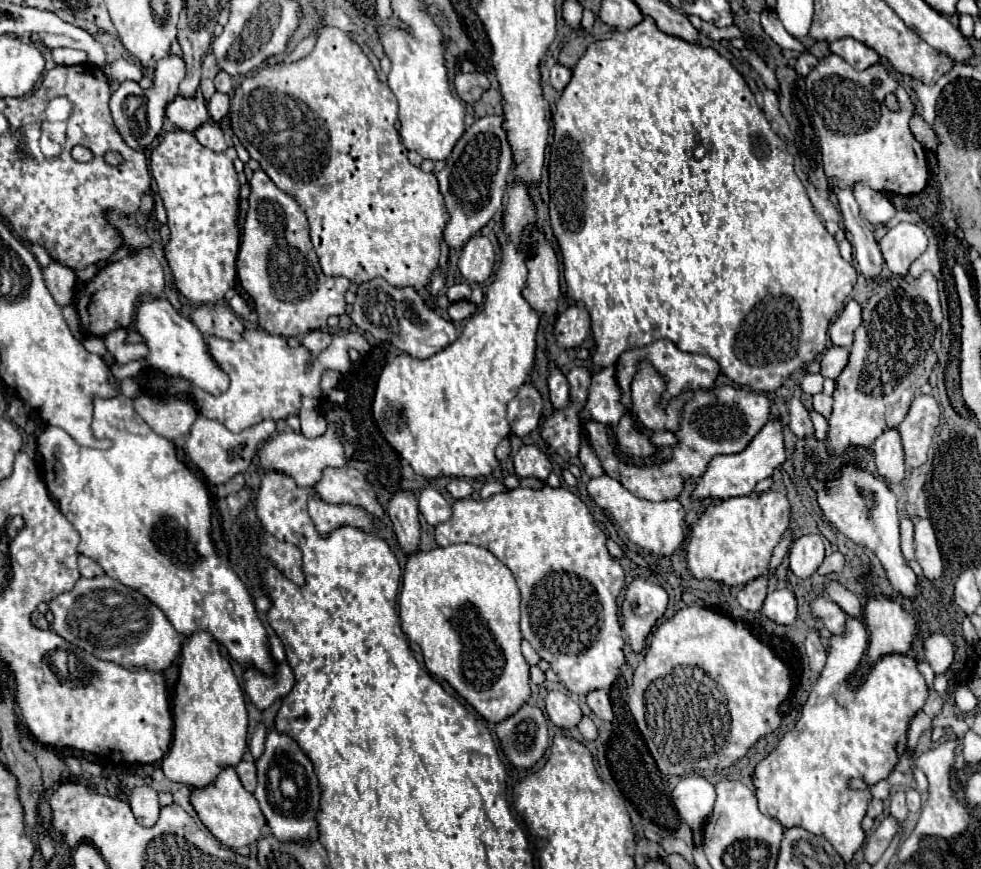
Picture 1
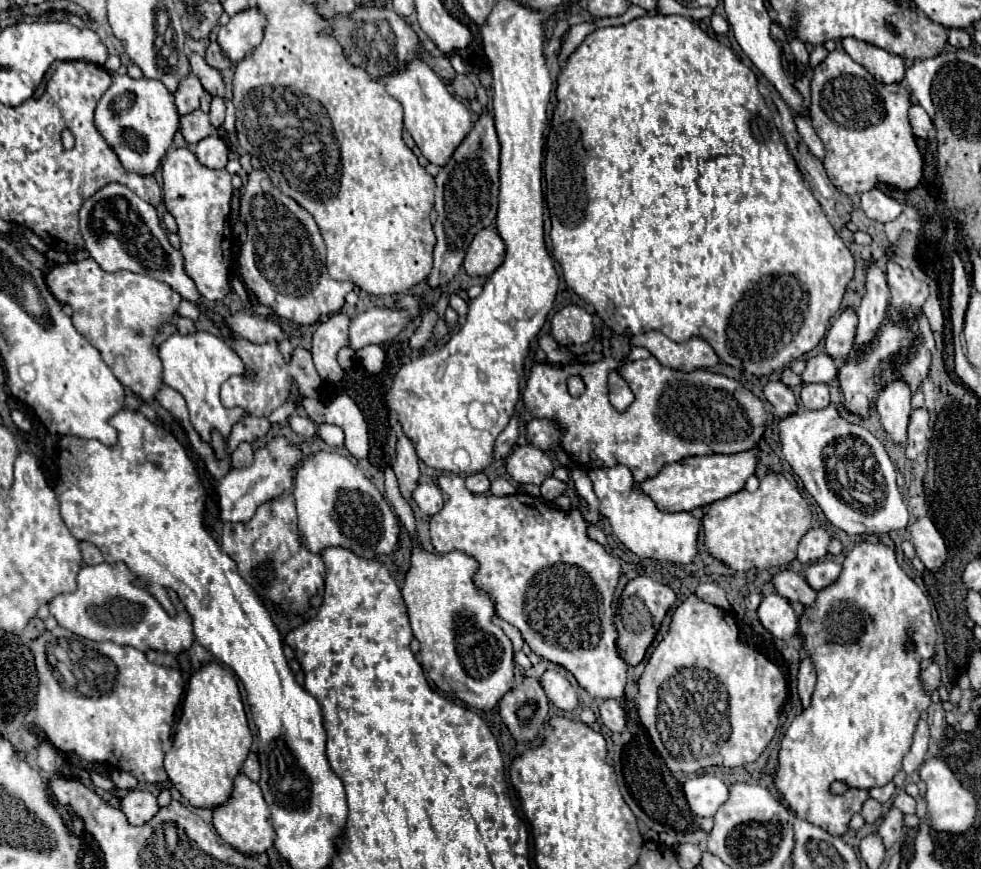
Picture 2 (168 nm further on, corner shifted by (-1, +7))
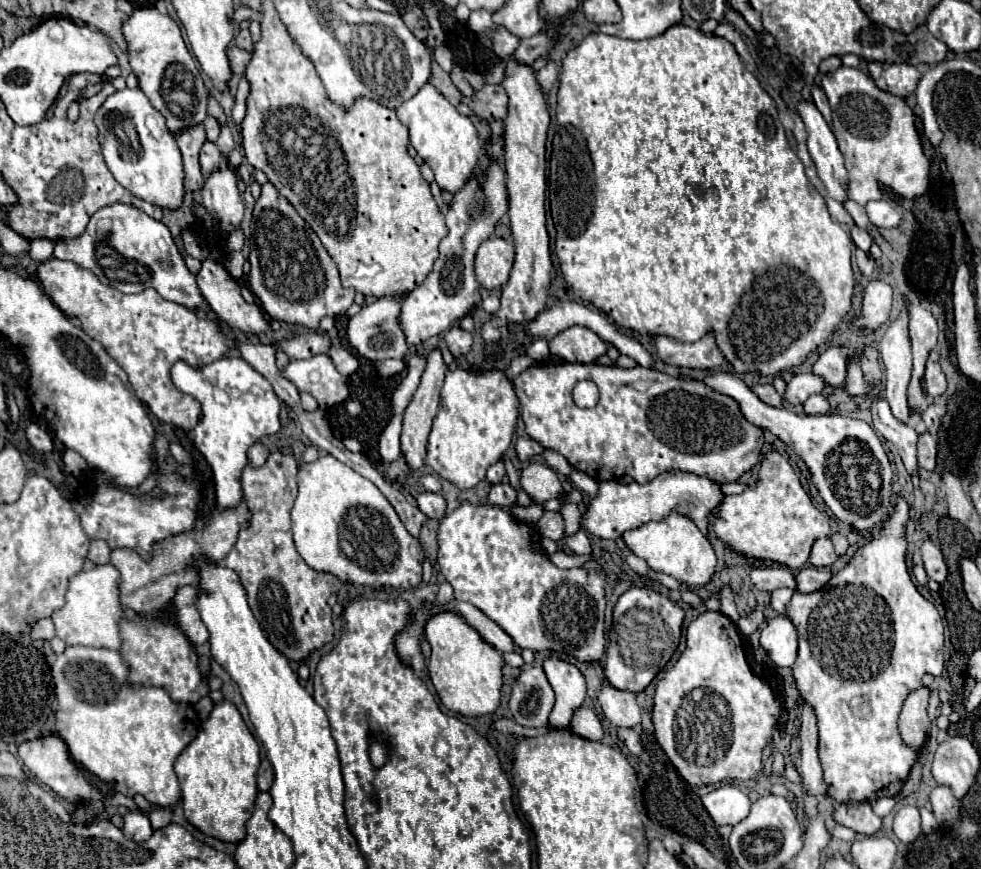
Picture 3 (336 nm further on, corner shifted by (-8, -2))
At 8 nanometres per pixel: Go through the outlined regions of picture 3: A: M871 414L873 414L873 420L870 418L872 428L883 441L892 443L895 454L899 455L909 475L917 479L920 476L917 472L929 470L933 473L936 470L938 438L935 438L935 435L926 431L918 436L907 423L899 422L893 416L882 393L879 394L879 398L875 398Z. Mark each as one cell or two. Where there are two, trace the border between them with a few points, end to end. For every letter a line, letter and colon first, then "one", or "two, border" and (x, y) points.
A: two, border (918, 436), (916, 458), (917, 464), (922, 470)

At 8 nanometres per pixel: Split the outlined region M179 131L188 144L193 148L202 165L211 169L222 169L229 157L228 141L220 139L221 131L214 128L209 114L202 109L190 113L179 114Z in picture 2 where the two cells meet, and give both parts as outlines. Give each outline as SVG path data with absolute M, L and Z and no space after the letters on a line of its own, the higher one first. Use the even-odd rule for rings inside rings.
M200 108L190 113L179 114L179 131L190 146L204 137L221 133L210 122L209 114Z
M212 134L191 145L202 165L211 169L225 167L229 160L227 153L230 147L228 141L224 143L221 137L220 134Z

